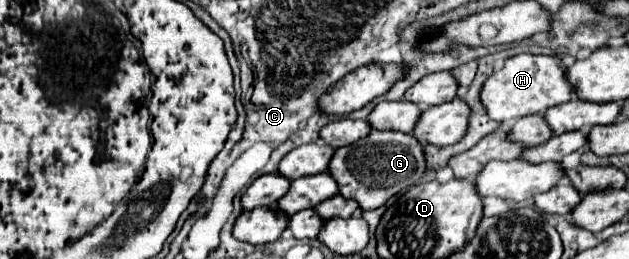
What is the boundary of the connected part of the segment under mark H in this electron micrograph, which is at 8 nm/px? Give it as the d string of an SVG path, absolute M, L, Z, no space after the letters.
M521 53L507 59L505 65L483 83L479 99L491 119L519 119L525 115L539 115L543 109L567 103L571 99L571 85L567 85L557 57Z

